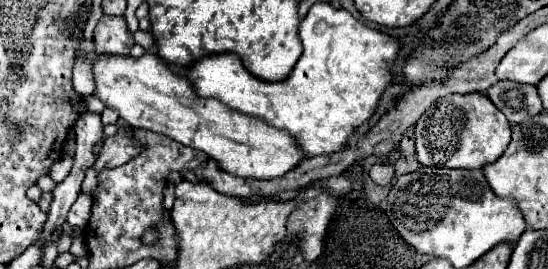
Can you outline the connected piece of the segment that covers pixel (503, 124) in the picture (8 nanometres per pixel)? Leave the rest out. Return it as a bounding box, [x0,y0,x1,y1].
[416,93,510,169]

